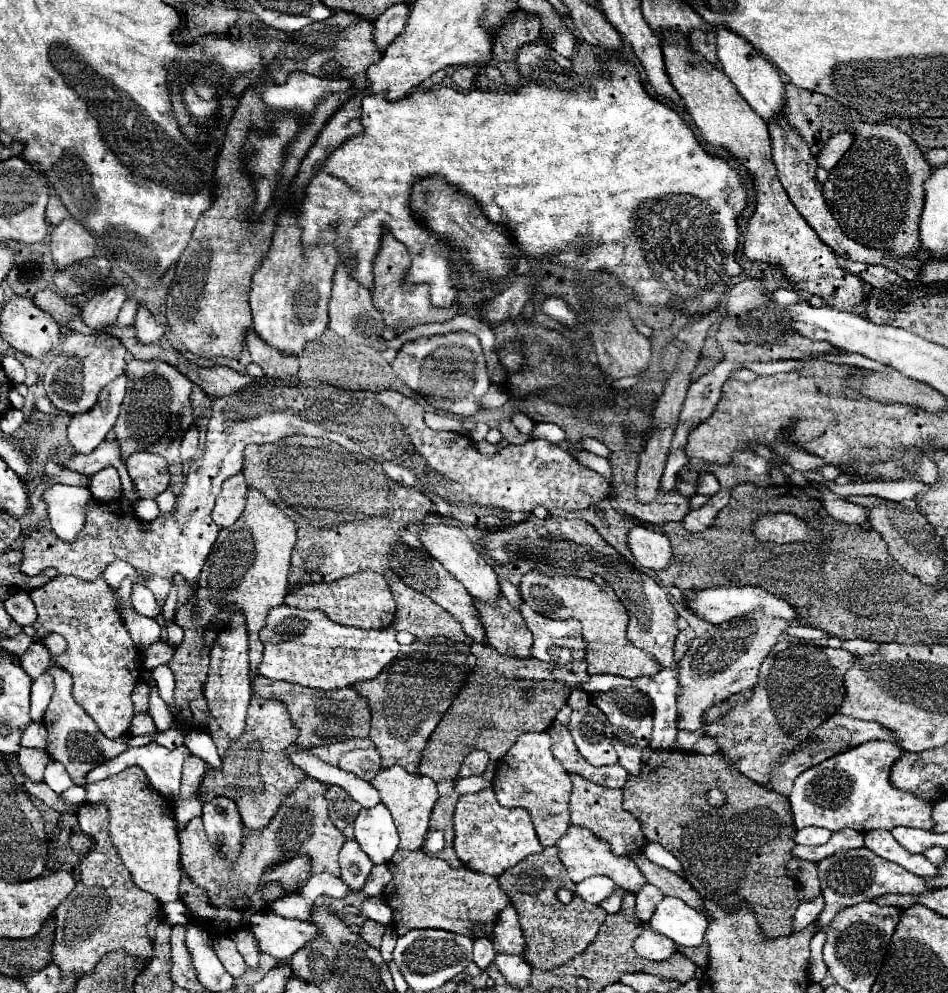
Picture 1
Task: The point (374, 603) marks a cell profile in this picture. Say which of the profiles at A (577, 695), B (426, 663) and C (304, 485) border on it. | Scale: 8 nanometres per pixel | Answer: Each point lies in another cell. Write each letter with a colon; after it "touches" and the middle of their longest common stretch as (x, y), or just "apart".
A: apart
B: apart
C: touches (354, 573)

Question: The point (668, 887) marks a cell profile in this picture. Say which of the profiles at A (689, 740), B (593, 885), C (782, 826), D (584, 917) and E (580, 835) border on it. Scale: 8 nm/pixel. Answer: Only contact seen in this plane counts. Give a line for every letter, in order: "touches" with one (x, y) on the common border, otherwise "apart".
A: apart
B: apart
C: touches (693, 888)
D: apart
E: touches (638, 868)

